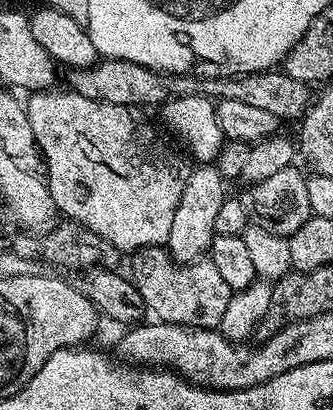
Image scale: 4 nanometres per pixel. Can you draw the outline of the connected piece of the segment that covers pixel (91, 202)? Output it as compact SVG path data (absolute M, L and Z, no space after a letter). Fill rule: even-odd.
M50 87L40 91L33 91L28 94L29 101L24 102L27 118L31 123L31 130L37 140L37 147L40 156L45 156L45 173L47 184L51 191L51 199L55 203L58 214L66 218L78 221L83 227L95 231L95 235L103 235L116 249L122 251L136 251L139 249L151 249L161 247L166 244L171 232L171 223L174 222L175 209L179 206L179 199L182 198L185 180L187 176L187 166L152 133L153 125L144 117L140 108L131 105L116 105L115 103L96 101L95 99L84 98L83 95L72 91L64 91Z

